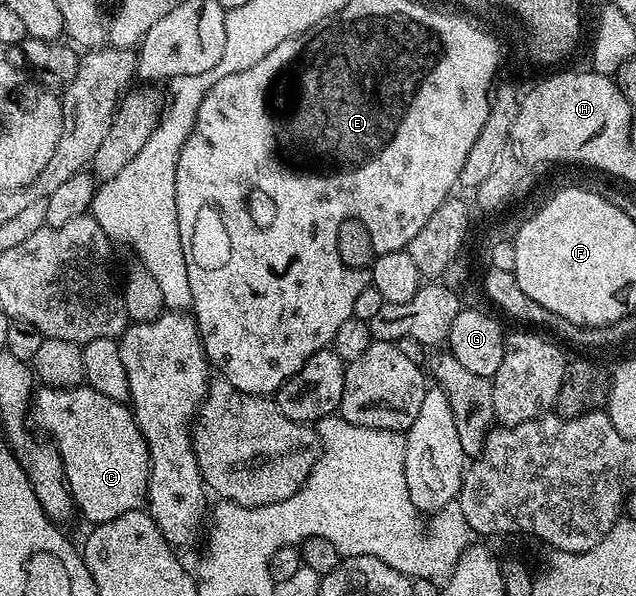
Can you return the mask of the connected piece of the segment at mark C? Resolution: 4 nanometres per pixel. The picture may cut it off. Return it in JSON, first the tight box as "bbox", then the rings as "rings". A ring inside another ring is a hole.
{"bbox":[32,385,150,525],"rings":[[[79,385],[76,387],[48,387],[39,386],[32,396],[32,423],[39,427],[43,436],[49,437],[54,448],[58,450],[59,457],[62,458],[62,471],[66,475],[66,484],[70,490],[70,496],[74,499],[74,505],[79,516],[83,515],[87,519],[87,524],[97,525],[104,521],[112,521],[112,517],[120,517],[120,513],[137,511],[146,503],[146,490],[150,480],[150,454],[148,445],[138,428],[138,422],[134,419],[133,410],[125,403],[112,401],[112,397],[104,397],[104,393],[96,393],[96,389]]]}

